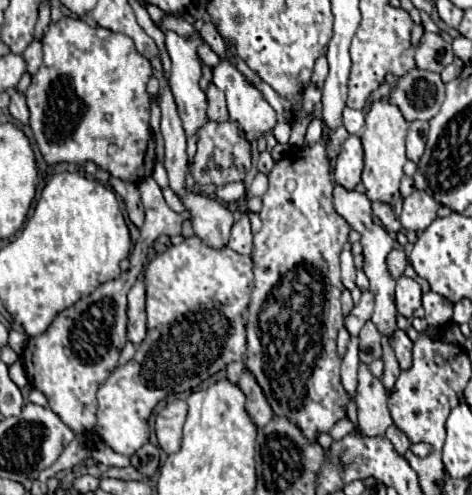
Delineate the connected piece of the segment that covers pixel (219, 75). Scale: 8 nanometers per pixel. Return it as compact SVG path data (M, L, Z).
M229 62L217 64L217 68L213 70L213 84L225 92L229 118L239 122L239 128L243 130L247 140L257 140L259 136L265 136L267 132L273 130L273 126L277 122L275 110L269 106L269 102L263 98L263 94L235 66L231 66Z

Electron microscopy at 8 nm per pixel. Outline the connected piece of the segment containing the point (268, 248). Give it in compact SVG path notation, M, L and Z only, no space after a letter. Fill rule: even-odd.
M323 140L311 148L291 150L287 156L275 162L269 172L269 190L263 194L261 230L253 236L253 292L247 306L247 368L255 374L267 400L271 402L273 414L291 418L309 440L315 440L319 432L329 428L343 418L349 402L347 392L339 378L341 358L337 356L335 342L337 332L343 326L341 302L343 284L339 278L339 254L347 242L351 228L331 206L333 180L327 170L327 154L323 154Z

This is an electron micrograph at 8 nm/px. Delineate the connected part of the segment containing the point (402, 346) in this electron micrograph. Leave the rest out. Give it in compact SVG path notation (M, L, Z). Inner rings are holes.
M397 328L395 334L393 334L393 350L395 350L399 366L403 370L411 368L411 348L413 348L413 342L409 340L409 336L403 330Z

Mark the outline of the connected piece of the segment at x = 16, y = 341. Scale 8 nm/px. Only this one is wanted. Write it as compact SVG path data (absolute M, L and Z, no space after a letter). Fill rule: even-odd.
M11 330L11 332L9 332L9 346L11 346L17 354L21 354L21 352L23 352L25 340L27 340L27 336L25 336L23 332L15 332L15 330Z

